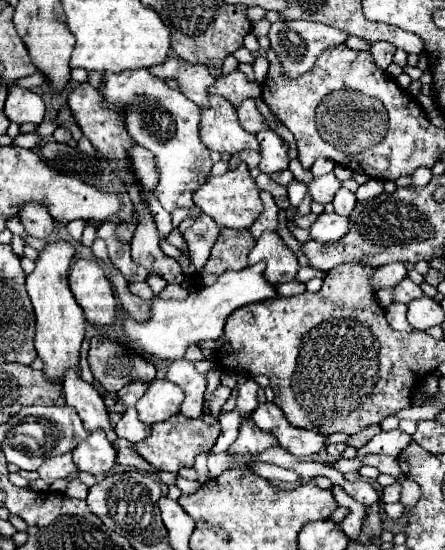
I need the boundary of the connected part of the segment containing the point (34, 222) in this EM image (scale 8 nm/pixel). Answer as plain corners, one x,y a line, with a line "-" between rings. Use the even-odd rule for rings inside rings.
22,204
18,216
20,216
20,222
24,224
24,230
30,236
42,238
42,240
50,236
54,220
42,204

